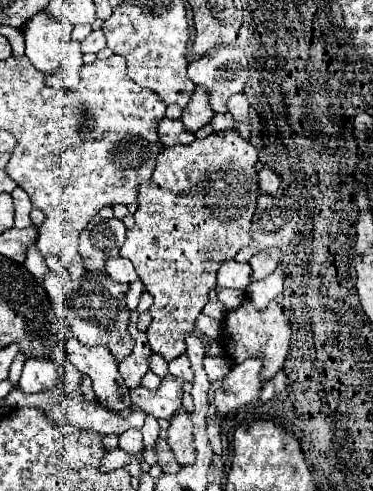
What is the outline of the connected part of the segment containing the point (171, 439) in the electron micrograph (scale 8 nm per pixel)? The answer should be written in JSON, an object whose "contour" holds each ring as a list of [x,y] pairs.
{"contour":[[[178,410],[168,428],[168,438],[166,442],[170,444],[178,464],[192,464],[194,462],[194,444],[192,444],[192,422],[188,412]]]}

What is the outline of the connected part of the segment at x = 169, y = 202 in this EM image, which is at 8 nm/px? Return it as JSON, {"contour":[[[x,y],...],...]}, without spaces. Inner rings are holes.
{"contour":[[[236,130],[214,132],[188,146],[170,146],[162,150],[152,178],[138,190],[138,210],[134,214],[136,224],[128,230],[120,256],[134,264],[144,290],[154,298],[154,304],[148,310],[152,322],[146,334],[152,352],[164,356],[166,362],[172,362],[186,352],[184,338],[194,330],[194,322],[208,302],[208,292],[216,286],[216,272],[222,260],[232,260],[238,250],[250,242],[250,220],[258,200],[256,162],[256,148],[242,140]]]}

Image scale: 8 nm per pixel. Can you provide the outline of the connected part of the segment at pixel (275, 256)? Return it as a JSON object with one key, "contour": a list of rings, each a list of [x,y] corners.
{"contour":[[[268,248],[262,250],[258,254],[254,254],[250,258],[250,266],[252,266],[252,274],[250,274],[250,282],[258,282],[264,280],[266,276],[270,276],[280,260],[280,250],[278,248]]]}

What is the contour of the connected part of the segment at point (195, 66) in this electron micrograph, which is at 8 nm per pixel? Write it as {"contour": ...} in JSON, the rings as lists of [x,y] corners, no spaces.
{"contour":[[[218,48],[210,50],[188,64],[188,78],[208,90],[214,112],[226,112],[226,102],[248,82],[248,58],[244,50]]]}

